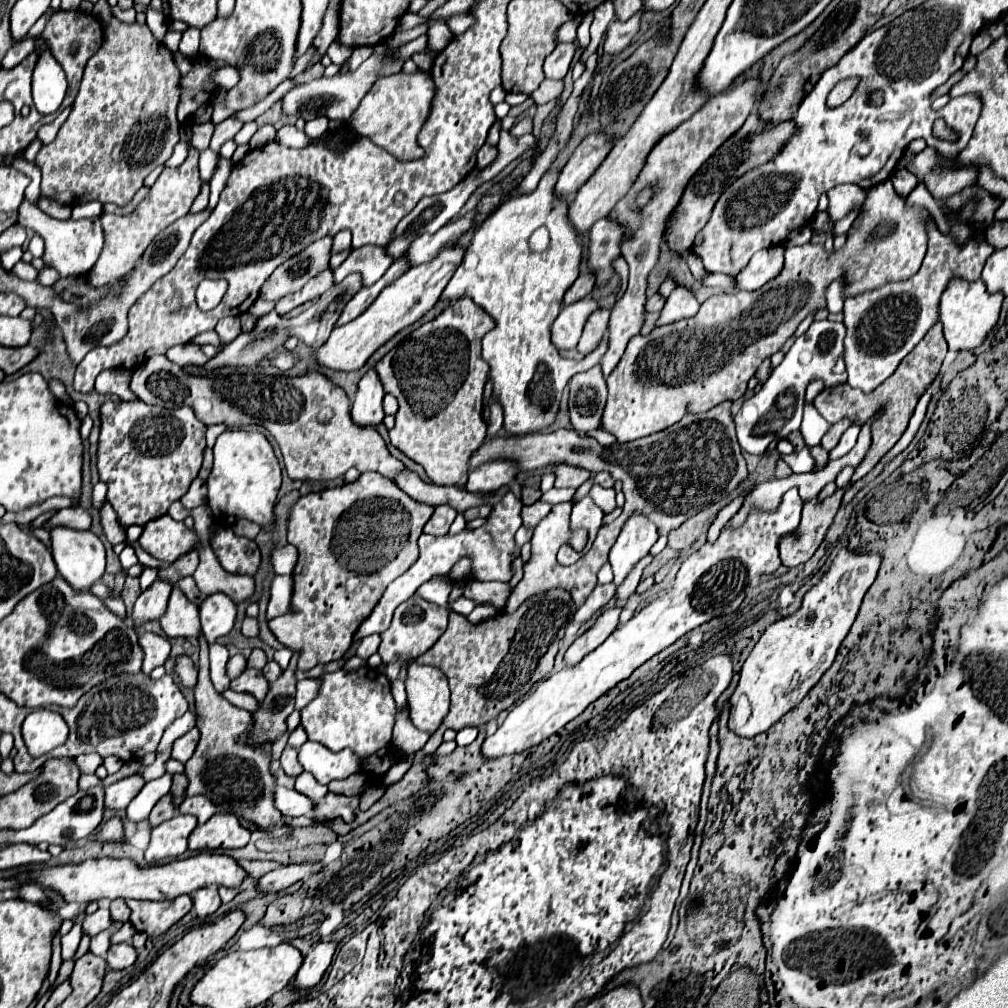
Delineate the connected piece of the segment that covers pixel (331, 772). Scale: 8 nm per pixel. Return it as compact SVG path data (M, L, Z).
M304 742L298 750L298 760L302 768L310 774L320 784L328 784L330 780L344 780L354 772L360 772L366 768L364 760L358 760L352 750L340 750L332 752L326 746L318 742Z

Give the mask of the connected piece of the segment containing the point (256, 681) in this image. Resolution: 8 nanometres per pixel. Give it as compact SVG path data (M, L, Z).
M247 667L236 680L231 681L230 689L238 693L248 692L262 702L269 690L269 681L261 671Z

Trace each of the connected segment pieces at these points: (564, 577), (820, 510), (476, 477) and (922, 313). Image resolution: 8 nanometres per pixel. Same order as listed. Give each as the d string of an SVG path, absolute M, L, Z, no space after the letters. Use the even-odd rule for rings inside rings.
M562 502L562 504L554 504L550 514L546 518L540 520L540 524L534 528L534 536L532 536L532 552L530 552L530 560L524 562L524 576L522 580L512 588L510 592L510 600L506 602L506 608L504 612L516 612L520 608L520 604L538 594L538 592L546 592L550 588L562 588L566 592L570 592L572 600L576 604L582 604L582 600L586 600L586 596L590 596L590 592L596 588L596 574L598 570L606 564L606 556L610 552L610 548L614 546L614 540L618 538L618 532L626 520L626 516L630 516L630 512L624 508L624 512L610 524L604 524L600 526L598 534L596 534L596 540L592 544L592 548L578 560L574 562L572 566L562 566L558 564L556 560L556 552L558 548L570 540L570 528L568 528L568 522L570 522L570 502Z
M836 490L836 494L826 498L822 504L818 504L816 500L804 502L802 522L798 528L798 532L800 532L798 540L794 540L794 538L780 540L780 558L782 558L784 566L788 566L788 568L800 566L816 552L828 526L832 524L834 516L838 512L842 494L844 494L844 490Z
M506 460L488 462L470 472L466 488L470 492L494 492L500 486L510 486L510 490L520 499L521 486L517 480L514 480L516 474L518 474L518 468L512 462L506 462Z
M934 218L924 220L924 226L928 234L928 252L922 268L914 276L862 292L846 298L844 302L844 324L848 328L844 340L844 358L848 368L848 384L852 388L872 392L876 386L880 386L896 370L900 360L924 338L934 322L938 322L938 300L942 298L946 284L952 278L968 282L978 280L986 258L994 252L994 246L990 246L986 240L984 228L970 226L970 240L958 246L950 234L938 228Z

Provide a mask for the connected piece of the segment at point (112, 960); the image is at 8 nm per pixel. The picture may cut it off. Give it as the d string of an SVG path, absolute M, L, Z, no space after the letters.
M122 942L122 944L110 946L106 962L108 962L108 968L112 968L112 970L124 970L124 968L132 966L136 962L136 958L138 958L136 948L130 942Z

